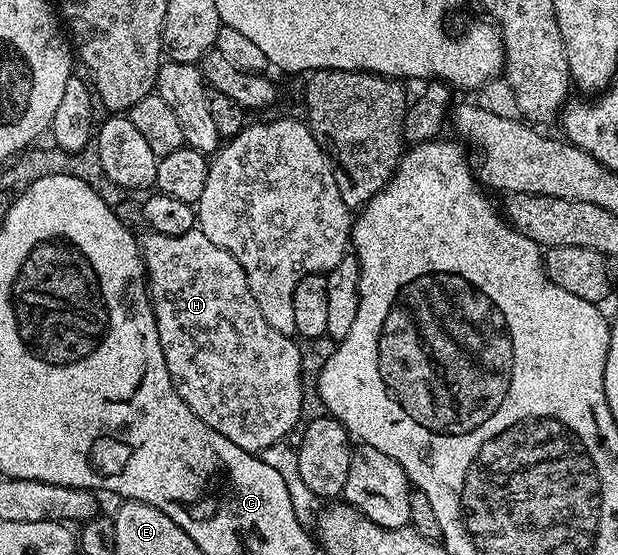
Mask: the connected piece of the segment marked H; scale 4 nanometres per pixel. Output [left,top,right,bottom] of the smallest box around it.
[141,230,303,453]

